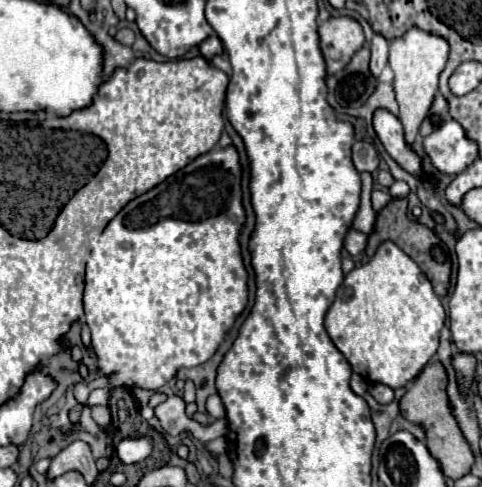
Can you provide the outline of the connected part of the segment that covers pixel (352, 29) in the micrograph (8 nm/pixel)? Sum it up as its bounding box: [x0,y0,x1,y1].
[319,17,365,75]

